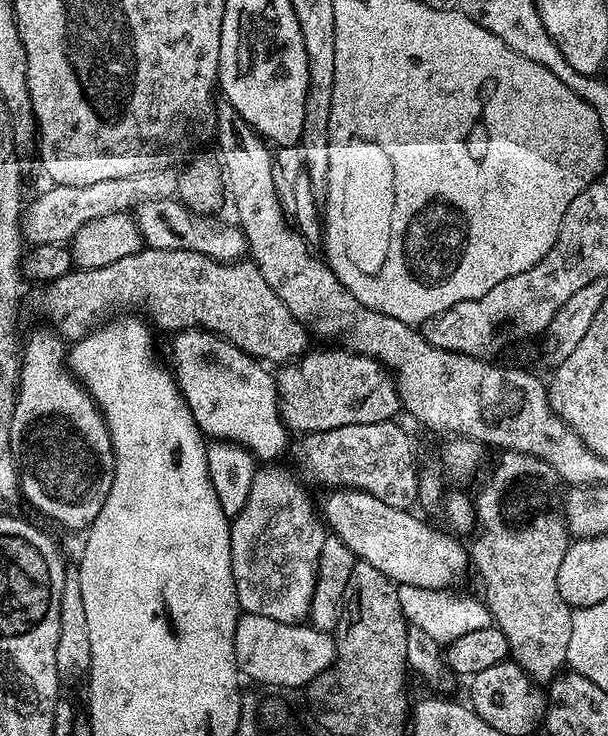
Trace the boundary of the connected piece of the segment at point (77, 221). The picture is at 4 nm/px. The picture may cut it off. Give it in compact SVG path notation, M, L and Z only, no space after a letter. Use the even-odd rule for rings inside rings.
M167 168L130 178L107 179L89 186L51 185L27 205L21 221L21 237L32 246L69 243L78 229L92 220L114 212L131 211L142 201L173 199L178 193L178 180L179 173Z

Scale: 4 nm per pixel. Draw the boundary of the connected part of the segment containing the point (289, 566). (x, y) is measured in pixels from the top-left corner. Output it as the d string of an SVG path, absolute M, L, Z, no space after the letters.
M264 466L257 471L250 486L250 498L246 498L246 506L242 506L242 510L230 524L230 558L234 586L244 612L262 614L266 618L274 618L287 624L299 624L307 617L316 585L316 520L318 524L317 513L316 516L312 513L312 504L308 501L307 494L286 473L279 472L276 466Z

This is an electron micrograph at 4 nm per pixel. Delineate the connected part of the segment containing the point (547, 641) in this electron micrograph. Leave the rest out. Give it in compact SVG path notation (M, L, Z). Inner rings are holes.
M501 451L496 460L496 465L492 468L492 473L488 476L488 481L480 488L480 493L474 496L474 507L476 509L476 523L480 536L473 535L470 543L470 564L476 568L476 576L480 579L480 588L484 591L482 601L492 615L495 627L506 634L511 659L519 668L528 675L531 680L544 686L555 680L562 672L562 669L568 663L568 651L570 650L570 622L572 621L573 609L568 607L566 602L558 594L558 569L562 567L562 558L566 558L566 550L570 543L570 533L567 524L564 523L564 513L562 511L562 484L558 479L555 470L546 462L542 462L536 456L527 456L525 452Z

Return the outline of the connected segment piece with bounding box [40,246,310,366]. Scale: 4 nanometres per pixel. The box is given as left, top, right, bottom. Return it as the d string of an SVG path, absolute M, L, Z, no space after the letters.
M144 246L139 252L121 258L118 262L111 262L108 266L71 270L57 280L45 283L42 290L44 293L40 296L40 312L49 320L47 323L56 335L68 342L83 340L101 324L111 321L115 312L125 308L128 311L125 313L128 314L152 316L151 323L157 329L160 327L162 331L168 332L167 334L185 330L215 332L217 336L231 342L235 348L241 348L248 355L269 365L283 366L305 355L310 348L309 329L296 320L292 311L280 301L278 294L274 294L274 290L266 286L266 278L262 278L258 266L248 258L222 264L190 250L158 250Z

